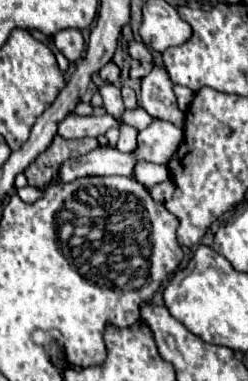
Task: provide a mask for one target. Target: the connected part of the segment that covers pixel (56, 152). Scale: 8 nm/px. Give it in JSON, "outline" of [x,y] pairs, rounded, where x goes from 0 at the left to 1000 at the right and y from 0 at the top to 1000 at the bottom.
{"outline":[[[238,354],[214,365],[206,386],[190,396],[173,396],[173,407],[157,407],[109,444],[101,444],[101,465],[117,475],[117,486],[133,491],[181,491],[190,480],[206,480],[206,470],[230,465],[238,454],[238,433],[262,417],[286,417],[294,407],[343,407],[359,396],[375,396],[383,386],[399,386],[391,365],[319,365],[319,370],[262,370]]]}

